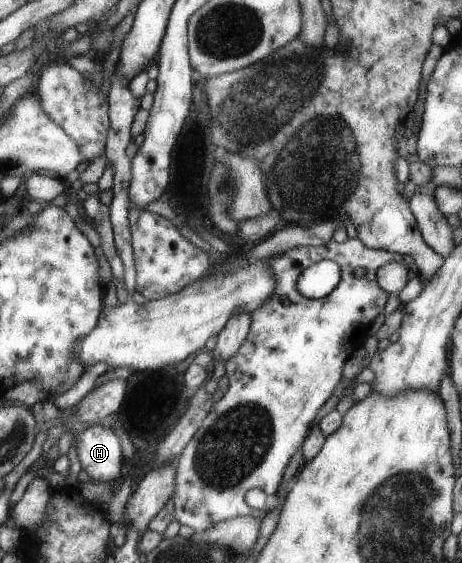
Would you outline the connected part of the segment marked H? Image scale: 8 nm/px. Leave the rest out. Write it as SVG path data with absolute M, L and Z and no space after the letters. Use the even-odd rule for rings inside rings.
M92 425L76 436L76 454L81 470L91 481L108 484L122 466L122 448L118 436L110 428Z

